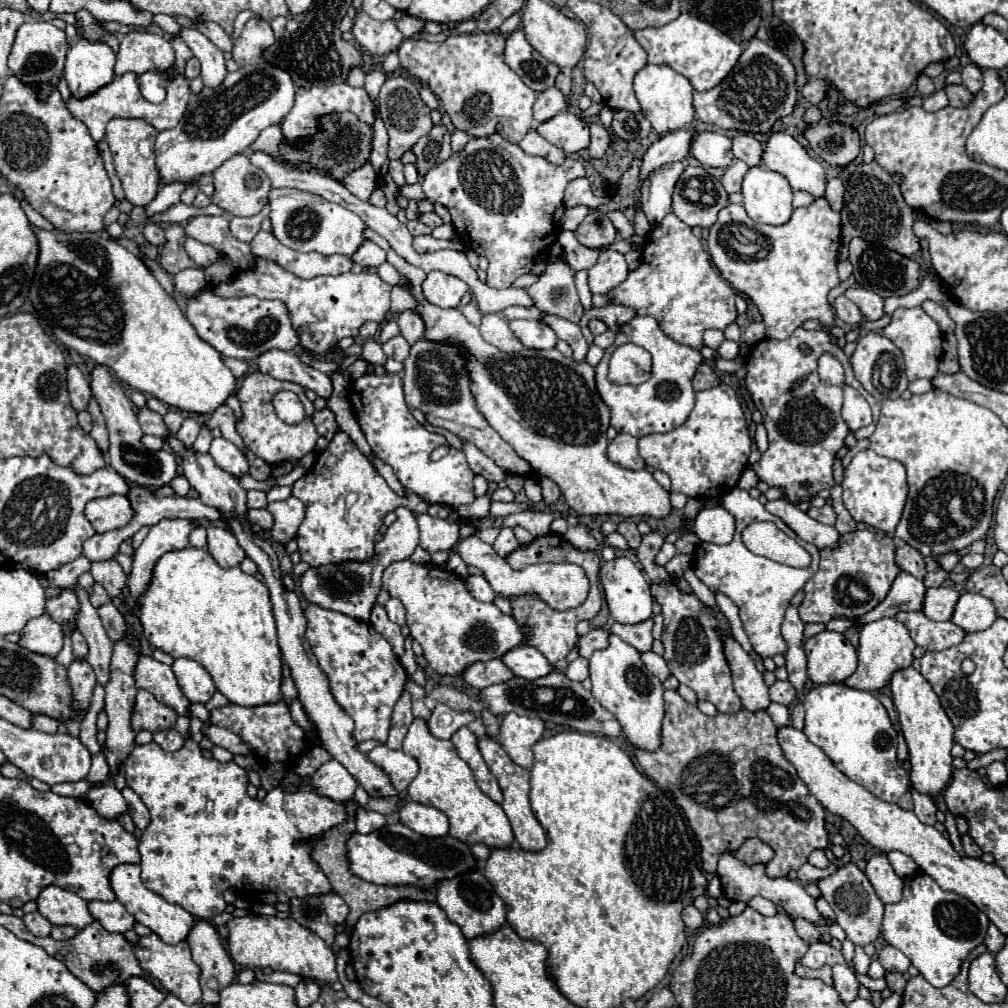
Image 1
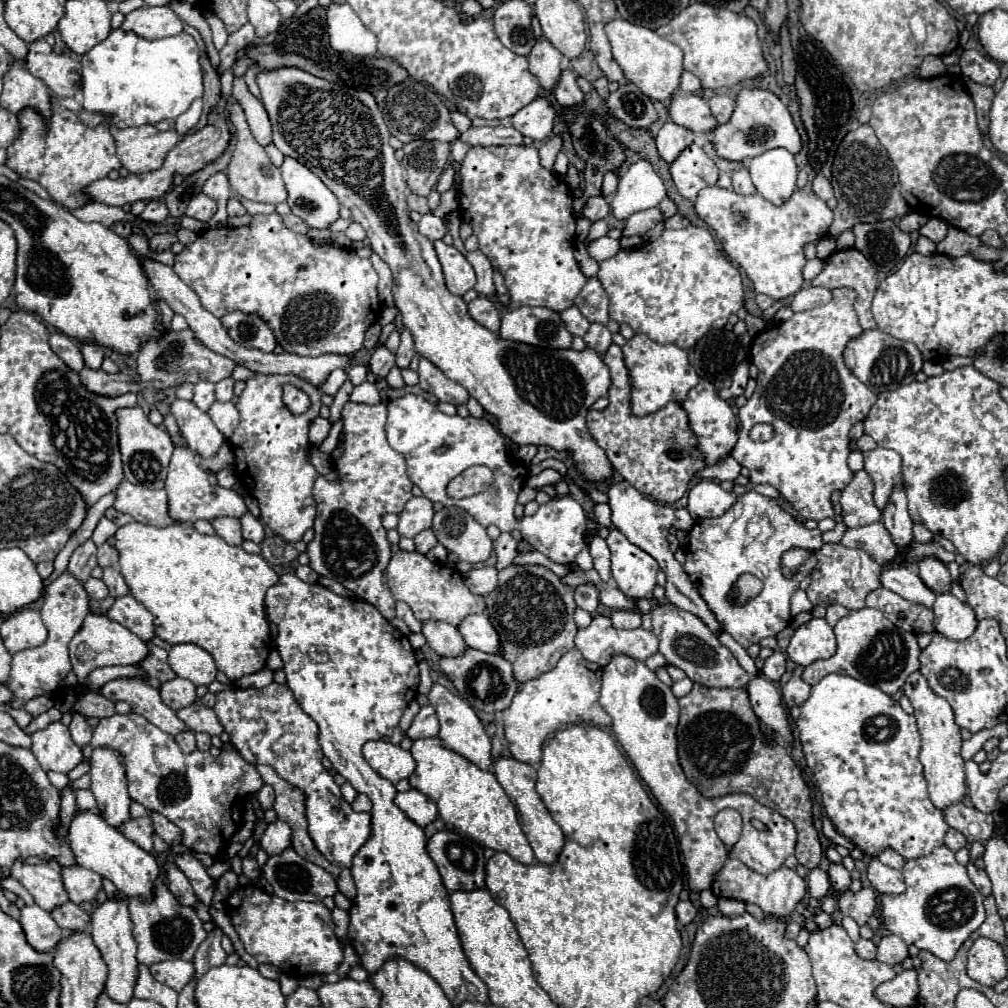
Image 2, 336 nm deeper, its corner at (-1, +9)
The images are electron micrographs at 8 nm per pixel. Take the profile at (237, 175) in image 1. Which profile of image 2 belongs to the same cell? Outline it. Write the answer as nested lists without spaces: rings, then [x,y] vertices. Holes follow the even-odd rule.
[[[234,98],[228,100],[228,114],[230,114],[230,120],[234,120],[234,126],[238,128],[238,144],[234,148],[234,156],[232,156],[232,162],[228,166],[228,180],[230,180],[230,186],[232,190],[242,196],[242,198],[248,198],[248,200],[254,200],[254,202],[270,202],[270,204],[280,204],[288,198],[288,192],[286,192],[286,186],[282,182],[282,176],[280,176],[280,168],[276,168],[270,158],[266,156],[264,148],[254,140],[248,124],[246,124],[246,118],[244,118],[244,110],[234,104]]]

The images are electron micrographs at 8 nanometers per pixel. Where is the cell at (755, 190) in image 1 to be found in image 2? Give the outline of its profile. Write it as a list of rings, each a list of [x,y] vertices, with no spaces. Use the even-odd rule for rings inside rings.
[[[772,148],[752,158],[748,170],[758,194],[772,204],[786,202],[796,190],[798,166],[794,162],[794,154],[784,148]]]

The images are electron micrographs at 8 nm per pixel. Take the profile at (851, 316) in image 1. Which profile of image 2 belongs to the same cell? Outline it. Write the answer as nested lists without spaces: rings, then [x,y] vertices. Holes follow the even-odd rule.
[[[808,286],[808,288],[802,288],[802,290],[798,290],[794,294],[794,298],[790,302],[790,308],[794,312],[804,312],[804,310],[810,310],[814,306],[820,306],[820,304],[830,302],[830,296],[832,296],[832,292],[828,288]]]

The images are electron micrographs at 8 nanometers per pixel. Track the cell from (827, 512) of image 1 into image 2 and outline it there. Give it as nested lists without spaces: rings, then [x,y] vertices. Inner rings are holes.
[[[866,470],[856,472],[852,482],[840,494],[842,518],[848,528],[880,522],[880,508],[874,504],[874,482]]]

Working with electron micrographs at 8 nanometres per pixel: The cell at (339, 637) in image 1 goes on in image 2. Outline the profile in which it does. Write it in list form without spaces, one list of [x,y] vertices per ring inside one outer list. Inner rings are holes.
[[[284,574],[280,576],[278,584],[268,588],[266,606],[270,620],[278,624],[276,650],[284,662],[286,684],[294,692],[300,708],[318,724],[318,742],[324,756],[332,762],[336,772],[340,772],[356,788],[356,792],[362,792],[372,800],[372,832],[366,844],[356,852],[350,868],[358,894],[350,908],[348,936],[356,940],[352,946],[360,956],[362,968],[372,974],[388,960],[388,956],[402,956],[426,970],[442,986],[452,1006],[462,1004],[462,1000],[478,1000],[488,1004],[488,988],[476,976],[464,956],[450,910],[448,892],[432,858],[426,852],[424,830],[394,804],[394,784],[368,768],[366,760],[362,758],[362,746],[368,740],[392,736],[392,730],[398,726],[404,708],[408,706],[410,698],[416,696],[418,662],[408,638],[398,632],[376,610],[376,606],[360,598],[338,596],[320,584],[306,584],[296,574]]]

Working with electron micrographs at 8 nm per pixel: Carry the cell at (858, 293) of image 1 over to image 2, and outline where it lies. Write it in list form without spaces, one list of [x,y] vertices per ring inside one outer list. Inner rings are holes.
[[[856,248],[832,252],[824,262],[822,272],[812,280],[812,286],[854,288],[858,294],[856,314],[860,318],[862,328],[864,330],[876,328],[876,322],[870,312],[870,304],[872,304],[874,292],[878,288],[878,276],[876,276],[874,266],[868,262],[868,258],[862,252],[858,252]]]

